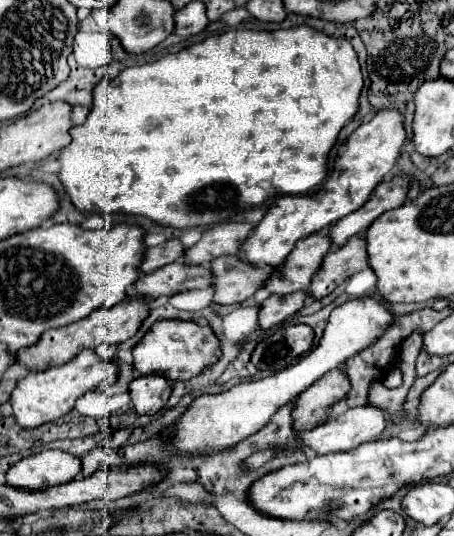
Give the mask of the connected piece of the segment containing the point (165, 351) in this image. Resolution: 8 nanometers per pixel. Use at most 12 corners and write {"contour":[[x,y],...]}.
{"contour":[[161,320],[133,348],[133,370],[191,380],[215,362],[209,326]]}

